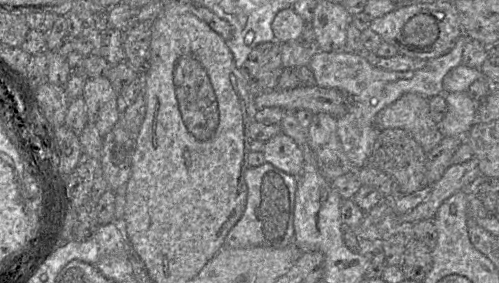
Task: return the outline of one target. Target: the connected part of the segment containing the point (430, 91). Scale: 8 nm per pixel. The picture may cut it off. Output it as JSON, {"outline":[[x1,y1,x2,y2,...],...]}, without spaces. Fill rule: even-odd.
{"outline":[[462,34,449,53,428,60,421,69,406,72,379,69,366,60,365,54,352,53,349,50,330,53,316,51,313,54,309,67,314,73,316,86,345,91,353,98,350,110,337,119,337,134,354,170,366,165,380,133,374,126,375,116,408,93,414,93,427,99,444,94,443,80,451,70,461,65,463,49,469,40,471,39,468,36]]}

